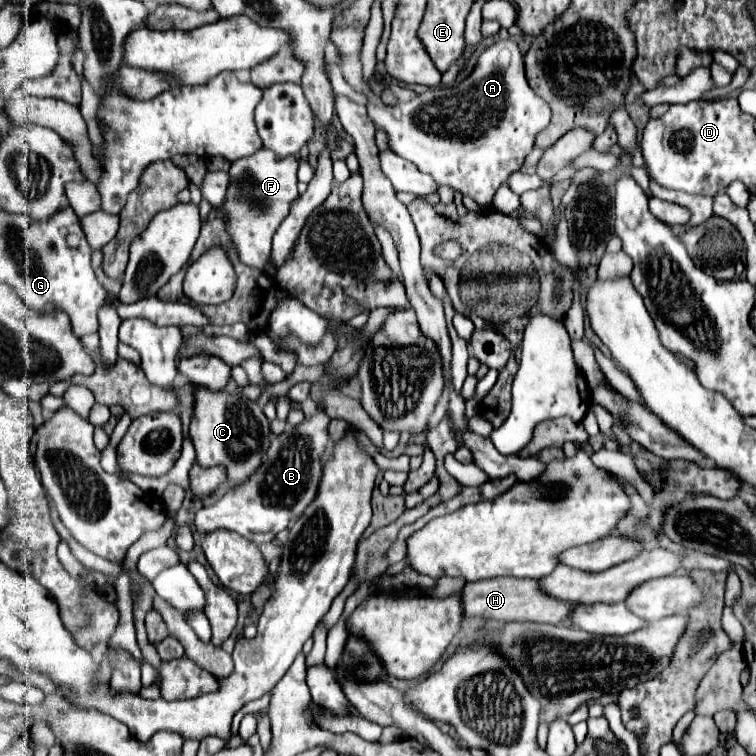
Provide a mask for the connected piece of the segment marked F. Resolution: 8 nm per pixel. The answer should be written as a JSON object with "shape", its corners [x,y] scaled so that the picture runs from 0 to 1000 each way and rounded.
{"shape":[[[343,198],[335,206],[316,209],[306,217],[306,243],[292,272],[300,280],[300,304],[306,307],[316,339],[327,352],[351,357],[358,336],[358,315],[369,296],[382,280],[385,265],[393,259],[393,209],[377,206],[369,209],[358,198]]]}

